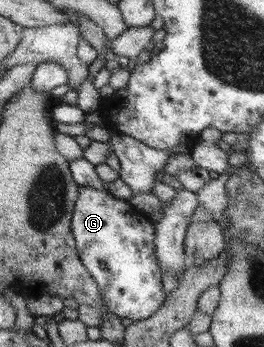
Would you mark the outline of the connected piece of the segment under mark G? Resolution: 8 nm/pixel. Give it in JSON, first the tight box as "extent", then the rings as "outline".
{"extent":[70,186,166,322],"outline":[[[81,186],[78,193],[79,198],[75,201],[70,226],[79,257],[96,281],[105,305],[120,318],[128,317],[133,322],[148,319],[161,305],[164,305],[166,299],[161,264],[155,256],[155,226],[147,221],[145,213],[131,203],[110,195],[107,191]]]}

